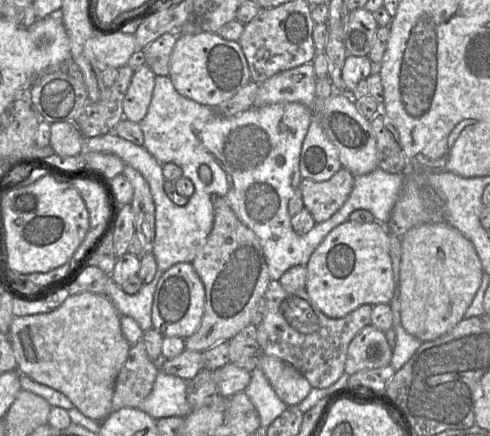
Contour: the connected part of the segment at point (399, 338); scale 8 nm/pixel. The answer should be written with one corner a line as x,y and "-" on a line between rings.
395,286
394,297
389,305
393,312
393,329
396,333
396,343
393,349
391,366
395,371
399,371
415,354
423,342
410,335
401,324
400,287

